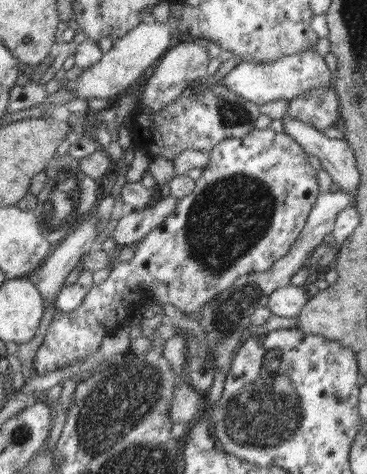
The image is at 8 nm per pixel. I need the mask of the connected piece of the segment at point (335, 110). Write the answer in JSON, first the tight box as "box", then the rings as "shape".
{"box":[288,88,339,132],"shape":[[[316,88],[289,102],[288,118],[325,132],[339,123],[339,101],[332,88]]]}

